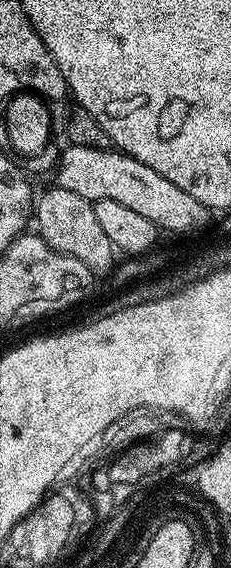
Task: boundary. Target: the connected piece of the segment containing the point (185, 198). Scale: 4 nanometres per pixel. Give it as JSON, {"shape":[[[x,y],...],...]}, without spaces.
{"shape":[[[65,145],[65,150],[61,149],[58,154],[58,161],[54,167],[55,185],[66,188],[66,192],[74,192],[82,196],[88,202],[97,202],[98,200],[114,200],[117,204],[122,204],[125,208],[131,208],[138,212],[138,216],[146,216],[150,224],[156,226],[157,231],[164,232],[169,230],[172,234],[192,234],[195,230],[200,230],[208,222],[210,211],[190,192],[182,192],[178,184],[170,184],[162,172],[154,172],[154,168],[146,168],[142,160],[134,160],[128,154],[122,154],[115,148],[103,150],[102,148],[90,148],[89,146]]]}

